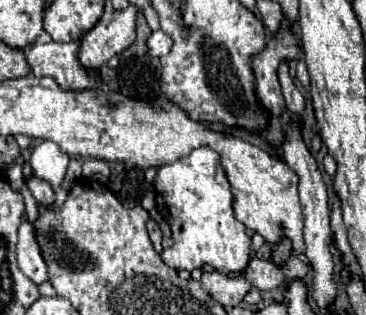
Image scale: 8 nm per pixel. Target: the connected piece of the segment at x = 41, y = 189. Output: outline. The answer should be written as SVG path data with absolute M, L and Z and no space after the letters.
M30 178L26 184L28 184L28 188L30 188L30 192L32 192L32 196L36 198L38 204L48 206L48 204L54 202L54 190L52 190L52 186L48 182L44 182L40 178Z

